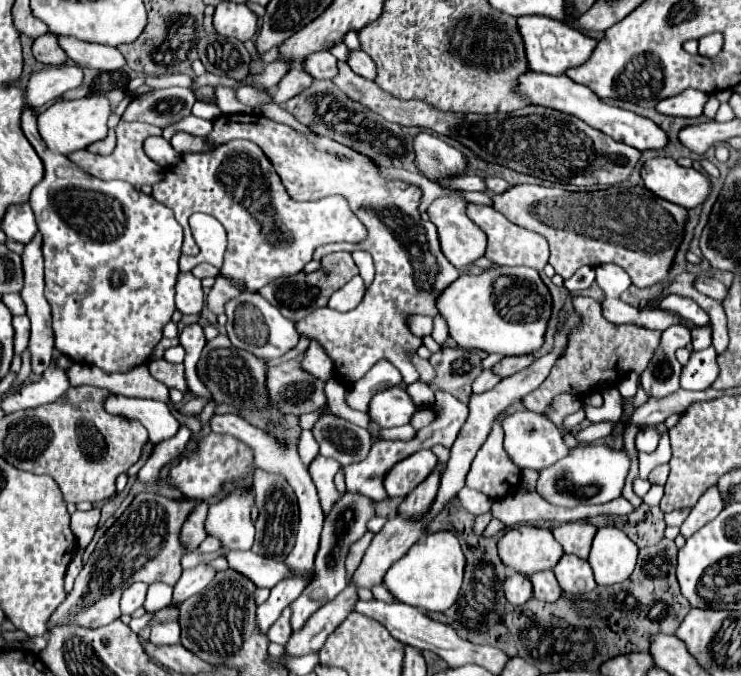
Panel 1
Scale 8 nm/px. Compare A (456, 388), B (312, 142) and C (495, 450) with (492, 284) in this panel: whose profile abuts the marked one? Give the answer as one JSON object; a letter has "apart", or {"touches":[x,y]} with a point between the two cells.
{"A":{"touches":[469,348]},"B":{"touches":[438,297]},"C":"apart"}

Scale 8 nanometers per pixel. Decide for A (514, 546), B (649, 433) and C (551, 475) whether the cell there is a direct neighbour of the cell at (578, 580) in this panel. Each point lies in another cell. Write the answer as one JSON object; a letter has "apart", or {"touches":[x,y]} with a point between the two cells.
{"A":{"touches":[558,560]},"B":"apart","C":"apart"}

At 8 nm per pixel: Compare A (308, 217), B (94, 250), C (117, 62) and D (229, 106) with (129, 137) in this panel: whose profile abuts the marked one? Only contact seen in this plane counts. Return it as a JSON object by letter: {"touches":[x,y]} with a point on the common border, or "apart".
{"A":{"touches":[159,180]},"B":{"touches":[101,178]},"C":"apart","D":"apart"}

